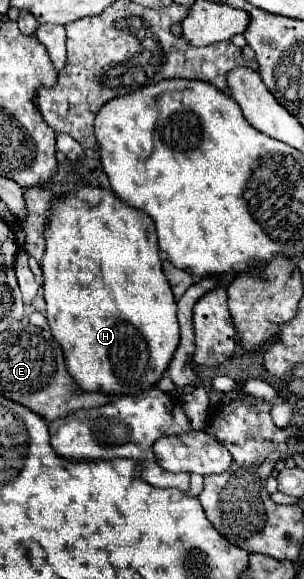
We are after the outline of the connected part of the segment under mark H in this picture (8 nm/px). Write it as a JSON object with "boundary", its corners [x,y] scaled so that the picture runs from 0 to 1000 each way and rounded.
{"boundary":[[[266,320],[174,344],[141,399],[148,440],[135,451],[155,520],[155,558],[201,592],[220,637],[280,675],[444,682],[523,658],[589,592],[582,527],[536,475],[516,399],[497,375],[405,351],[372,330]]]}

